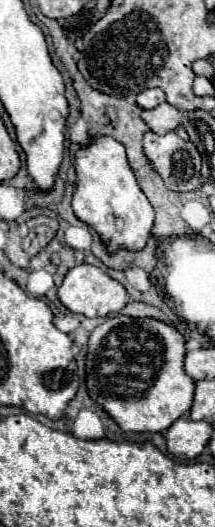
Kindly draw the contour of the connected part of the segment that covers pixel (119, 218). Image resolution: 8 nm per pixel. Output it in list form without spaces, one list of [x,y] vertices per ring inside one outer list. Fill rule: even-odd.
[[[93,135],[87,145],[77,149],[75,171],[77,183],[71,201],[75,215],[83,223],[91,225],[107,241],[109,251],[115,251],[117,247],[125,247],[131,251],[143,249],[153,227],[155,211],[137,185],[123,145],[109,135]]]

